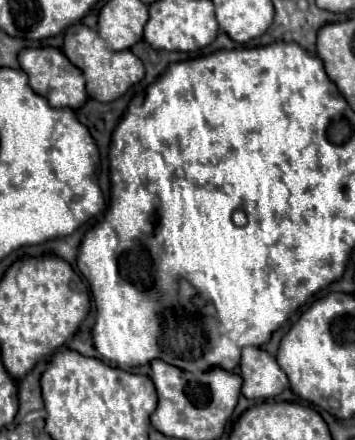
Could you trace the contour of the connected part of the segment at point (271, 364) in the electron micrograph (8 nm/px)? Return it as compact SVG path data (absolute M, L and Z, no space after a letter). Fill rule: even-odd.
M243 348L241 352L241 394L249 400L253 398L275 398L287 386L287 374L279 368L277 360L261 348Z

